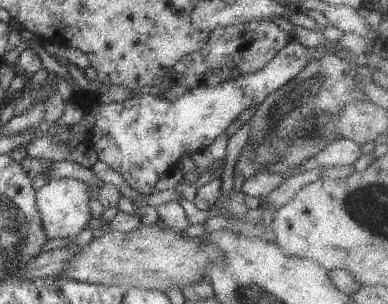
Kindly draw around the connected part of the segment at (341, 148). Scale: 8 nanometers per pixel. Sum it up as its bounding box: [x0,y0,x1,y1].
[303,139,362,170]

